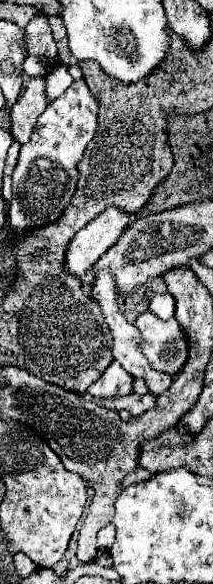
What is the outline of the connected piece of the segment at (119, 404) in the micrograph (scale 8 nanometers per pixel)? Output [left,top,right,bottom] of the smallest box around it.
[96,394,156,416]

